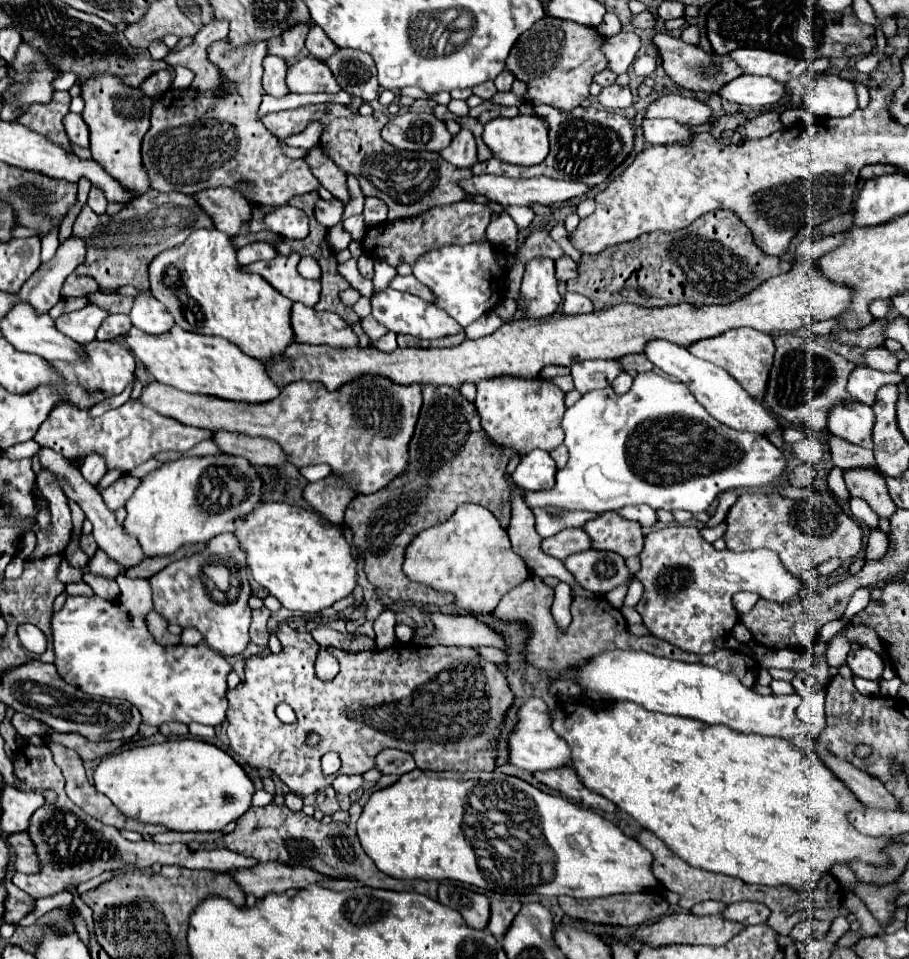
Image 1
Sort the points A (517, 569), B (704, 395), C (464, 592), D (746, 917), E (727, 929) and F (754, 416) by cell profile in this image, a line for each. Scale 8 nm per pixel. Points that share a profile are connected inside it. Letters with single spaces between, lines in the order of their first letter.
A C
B F
D
E

